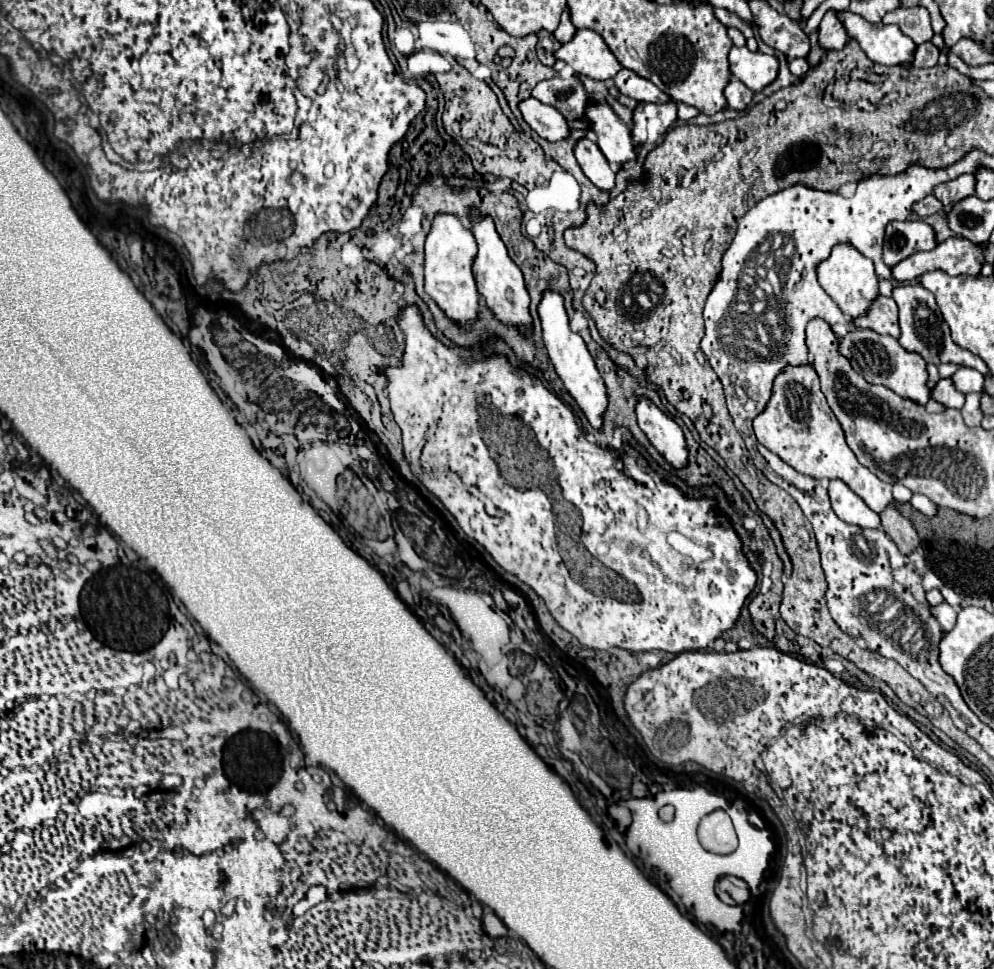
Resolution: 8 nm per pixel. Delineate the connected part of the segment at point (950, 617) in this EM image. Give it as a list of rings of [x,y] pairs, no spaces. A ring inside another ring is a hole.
[[[940,603],[940,605],[932,607],[930,613],[940,623],[940,627],[946,629],[946,631],[950,631],[954,627],[954,623],[956,623],[956,611],[948,603]]]

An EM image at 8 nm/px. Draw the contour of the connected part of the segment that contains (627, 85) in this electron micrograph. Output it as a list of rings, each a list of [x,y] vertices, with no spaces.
[[[620,69],[620,73],[616,73],[616,77],[612,77],[612,83],[622,95],[628,95],[636,101],[650,101],[650,103],[670,101],[670,97],[666,93],[662,93],[652,81],[642,79],[640,75],[636,75],[630,69]]]

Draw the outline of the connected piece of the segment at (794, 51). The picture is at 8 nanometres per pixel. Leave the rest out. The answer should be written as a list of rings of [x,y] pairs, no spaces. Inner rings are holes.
[[[748,1],[748,5],[752,13],[756,13],[756,27],[766,45],[782,51],[790,59],[808,55],[808,35],[796,21],[772,9],[768,1]]]

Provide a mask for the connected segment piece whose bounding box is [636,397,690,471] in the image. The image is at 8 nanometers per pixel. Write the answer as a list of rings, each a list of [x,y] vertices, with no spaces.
[[[640,397],[640,403],[636,405],[636,417],[638,417],[640,429],[654,445],[654,449],[666,459],[666,463],[676,471],[686,469],[690,453],[688,453],[688,445],[680,425],[674,419],[666,417],[646,397]]]

